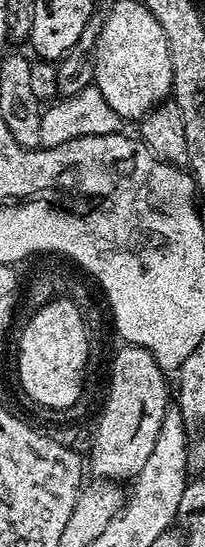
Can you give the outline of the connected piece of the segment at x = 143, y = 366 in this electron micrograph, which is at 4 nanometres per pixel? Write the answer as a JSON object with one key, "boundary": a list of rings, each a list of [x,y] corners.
{"boundary":[[[123,345],[120,348],[111,359],[111,384],[107,387],[107,400],[103,403],[103,412],[100,413],[99,424],[95,427],[91,459],[89,455],[89,471],[103,479],[131,481],[141,473],[145,461],[149,461],[149,453],[153,453],[153,445],[157,445],[157,433],[161,433],[161,421],[165,421],[165,413],[169,409],[169,379],[144,347]]]}

